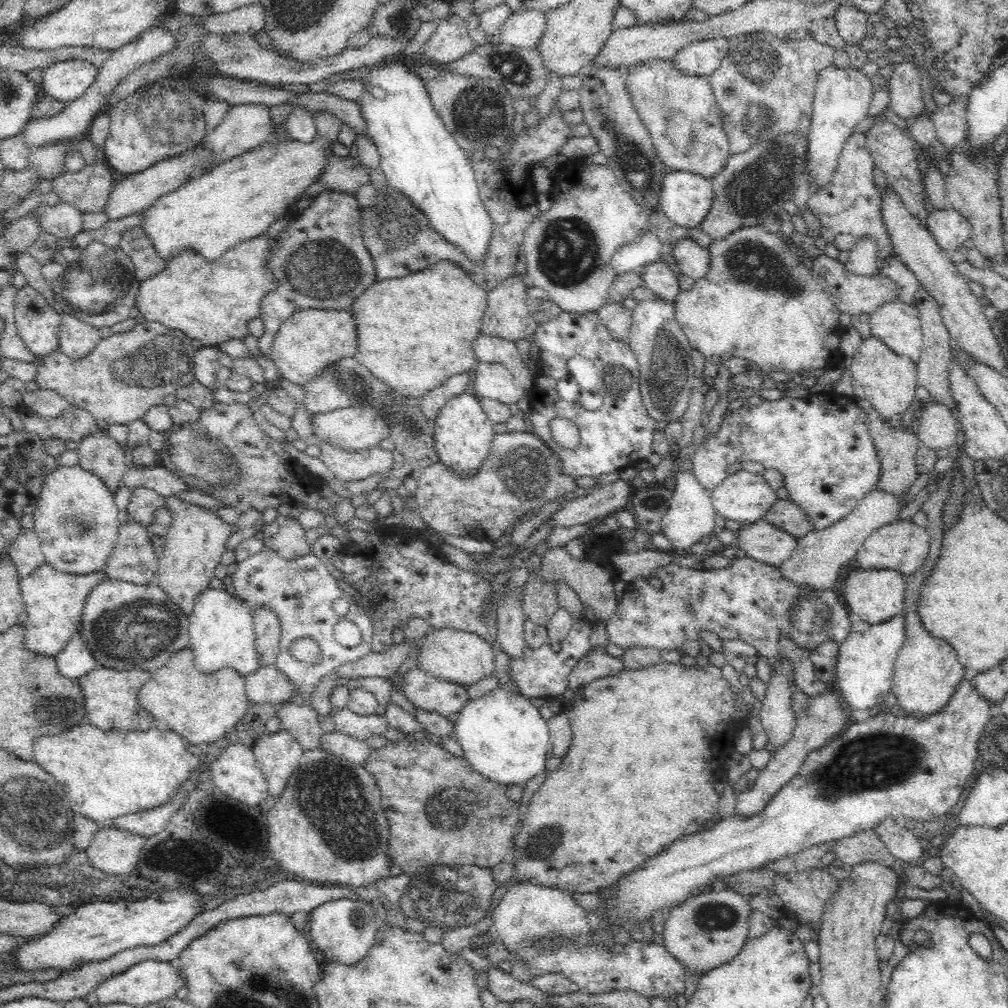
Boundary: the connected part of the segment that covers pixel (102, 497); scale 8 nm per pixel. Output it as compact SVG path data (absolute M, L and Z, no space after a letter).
M58 464L56 469L46 474L40 498L37 499L33 512L34 530L41 542L45 562L66 574L90 574L102 571L116 547L121 526L118 512L118 507L114 503L114 493L104 486L103 480L98 475L80 468L79 464L70 467Z

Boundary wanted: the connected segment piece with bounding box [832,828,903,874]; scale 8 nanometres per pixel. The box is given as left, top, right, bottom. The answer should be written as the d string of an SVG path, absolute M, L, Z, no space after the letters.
M872 828L858 830L856 834L840 838L832 842L835 858L844 864L856 866L860 862L877 862L882 866L891 866L898 873L903 874L902 862L888 852L882 839Z

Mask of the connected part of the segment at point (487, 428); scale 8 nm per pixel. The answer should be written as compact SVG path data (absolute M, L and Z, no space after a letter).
M471 389L453 396L439 410L433 422L435 429L432 437L434 437L436 455L440 457L438 462L458 473L460 477L476 474L478 468L487 459L495 435L492 429L494 423L488 419L488 415L476 398L477 395Z

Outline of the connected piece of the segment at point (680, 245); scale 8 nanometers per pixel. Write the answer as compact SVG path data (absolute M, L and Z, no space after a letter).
M685 237L678 239L672 246L671 254L673 254L675 265L680 268L680 272L685 277L690 276L696 280L709 272L711 258L706 247Z

